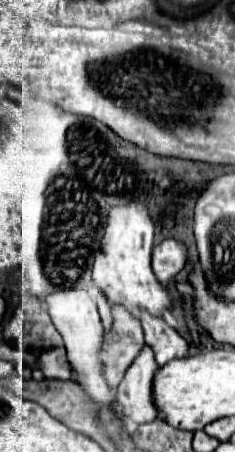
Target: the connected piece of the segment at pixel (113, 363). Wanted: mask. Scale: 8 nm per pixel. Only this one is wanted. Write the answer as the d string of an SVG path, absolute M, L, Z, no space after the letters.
M111 307L111 315L111 329L103 333L105 347L101 347L101 359L105 359L105 381L115 389L145 341L141 323L125 307Z

